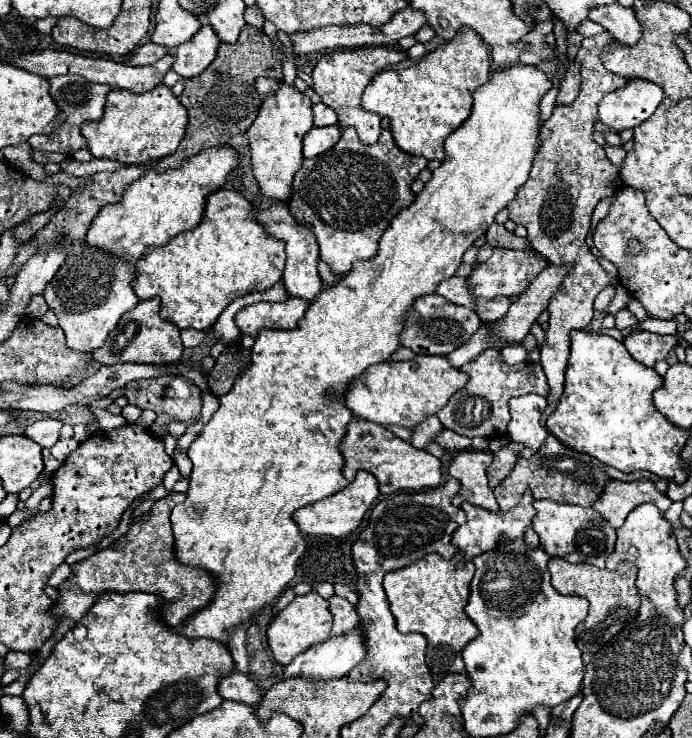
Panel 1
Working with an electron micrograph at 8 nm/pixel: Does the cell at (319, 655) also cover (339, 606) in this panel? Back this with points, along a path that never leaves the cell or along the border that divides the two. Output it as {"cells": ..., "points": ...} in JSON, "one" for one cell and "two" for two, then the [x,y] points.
{"cells":"two","points":[[331,636],[347,634],[349,631],[354,630],[354,628],[358,627],[359,625]]}

